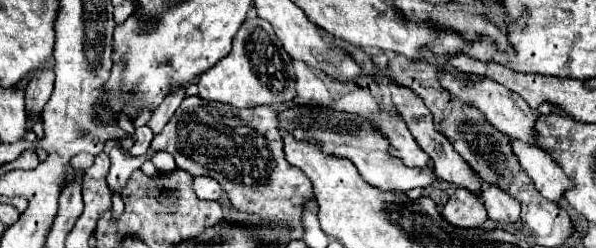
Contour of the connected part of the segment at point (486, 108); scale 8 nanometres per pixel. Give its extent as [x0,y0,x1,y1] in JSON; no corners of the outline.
[439,74,539,146]

